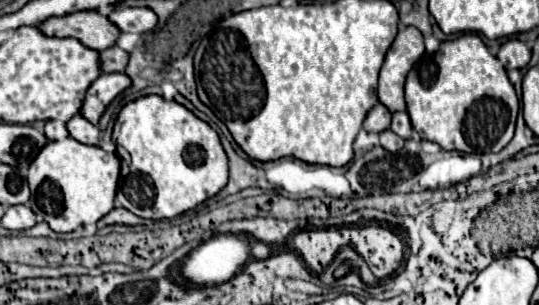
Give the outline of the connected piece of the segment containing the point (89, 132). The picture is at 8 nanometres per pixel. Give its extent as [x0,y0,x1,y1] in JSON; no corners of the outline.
[66,114,100,146]

